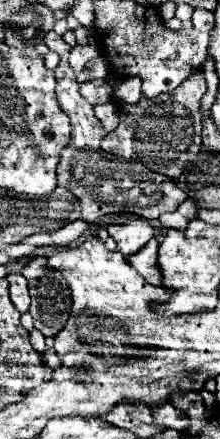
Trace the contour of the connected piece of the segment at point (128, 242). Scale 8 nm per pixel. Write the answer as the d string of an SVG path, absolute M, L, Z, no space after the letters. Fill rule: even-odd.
M135 219L127 225L109 225L107 229L109 229L109 235L117 241L117 249L125 257L131 257L133 253L141 251L155 235L153 227L145 219Z

